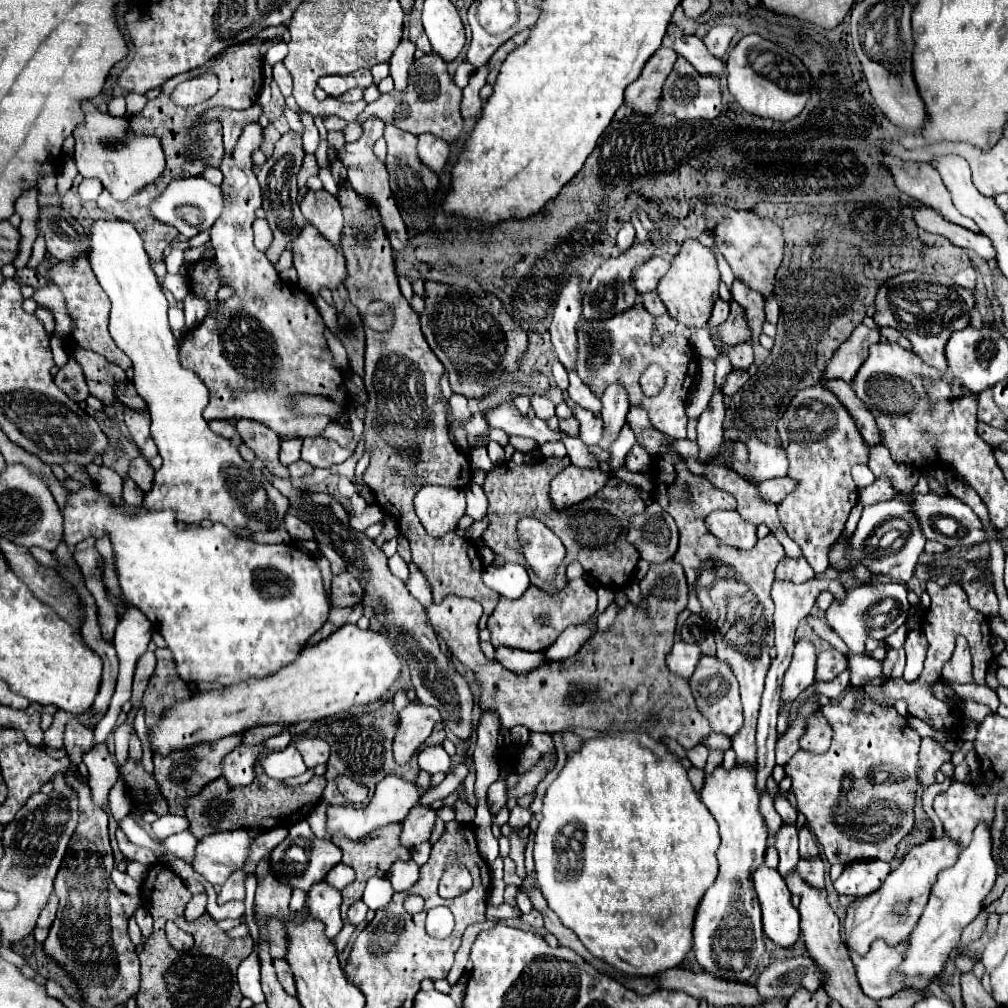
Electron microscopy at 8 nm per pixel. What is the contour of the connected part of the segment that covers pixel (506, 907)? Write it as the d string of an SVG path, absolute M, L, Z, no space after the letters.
M503 903L501 907L489 907L487 909L487 919L519 919L521 917L521 911L517 909L517 905L509 905L509 903Z

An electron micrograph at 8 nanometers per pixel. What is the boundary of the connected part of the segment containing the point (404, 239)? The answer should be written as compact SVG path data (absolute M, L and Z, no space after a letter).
M371 119L367 123L363 123L363 137L357 141L357 143L347 143L343 149L341 149L341 157L343 157L343 163L349 171L349 185L353 187L353 191L357 195L361 195L363 199L367 199L381 215L381 223L383 223L383 229L389 237L389 243L395 251L405 251L407 245L409 245L409 235L407 235L407 229L403 225L403 219L399 215L399 209L397 209L397 203L393 199L393 193L391 193L391 185L389 185L389 173L387 173L387 167L373 155L373 143L383 137L383 127L385 123L379 121L379 119Z

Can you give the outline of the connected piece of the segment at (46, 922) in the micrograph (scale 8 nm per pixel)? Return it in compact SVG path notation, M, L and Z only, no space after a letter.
M51 895L47 907L41 911L41 915L39 915L39 919L37 919L37 927L41 927L41 929L49 929L49 927L51 927L53 919L55 919L55 913L57 913L57 903L59 903L59 899L55 899L55 897Z

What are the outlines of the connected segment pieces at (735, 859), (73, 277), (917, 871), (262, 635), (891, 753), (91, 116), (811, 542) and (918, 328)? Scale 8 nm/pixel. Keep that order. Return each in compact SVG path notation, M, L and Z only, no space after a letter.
M735 765L731 771L717 767L711 777L705 777L705 785L701 791L701 801L707 805L715 821L719 823L721 833L721 847L717 851L719 859L719 877L713 887L709 887L697 907L695 925L693 925L693 951L697 963L705 973L711 973L719 979L733 981L733 983L747 983L753 975L757 975L759 967L763 965L765 953L765 933L761 923L761 907L751 883L751 871L755 865L763 865L763 855L767 849L767 829L763 817L759 813L759 795L755 795L755 771L749 767Z
M77 255L73 261L65 261L65 263L57 263L51 271L49 271L49 279L61 289L63 297L65 297L65 305L67 305L67 315L73 321L73 331L67 335L65 345L69 345L67 349L91 349L99 355L103 355L107 361L119 365L123 371L131 369L131 359L115 345L115 341L111 339L109 331L107 331L107 315L111 309L111 303L107 299L107 295L101 291L89 263L85 255Z
M943 835L941 839L929 839L927 843L913 847L905 855L901 867L887 875L879 891L863 899L855 899L849 905L847 919L845 919L847 947L863 955L869 951L869 945L875 939L883 939L895 947L901 945L915 929L915 923L919 921L919 915L923 913L923 907L927 905L929 891L937 879L937 873L951 867L955 859L959 857L961 849L963 849L961 843L957 839L951 839L949 835Z
M97 489L71 493L65 507L67 545L85 537L109 535L115 551L119 587L127 601L139 607L173 651L177 673L187 683L207 681L233 685L251 677L263 679L295 661L307 639L327 621L329 605L325 601L321 571L317 559L295 545L259 545L237 537L221 523L209 529L177 529L173 511L153 511L143 517L127 517L111 505Z
M851 687L843 701L821 707L821 713L833 729L831 747L825 755L807 755L807 751L799 749L785 765L785 773L793 781L789 793L793 793L799 811L807 817L809 829L821 843L823 853L831 865L847 865L853 861L871 859L891 861L899 839L903 839L903 835L907 835L907 831L911 831L915 823L915 767L921 737L905 725L903 717L895 711L895 707L883 707L879 703L873 703L867 695L863 709L859 713L853 713L855 699L857 691Z
M83 101L81 105L89 105L85 113L85 123L77 125L73 131L75 137L75 163L83 177L101 179L103 187L111 191L111 195L119 201L129 199L135 191L151 183L165 169L165 155L159 139L149 135L131 135L125 143L119 137L127 137L127 117L111 117L107 113L97 111L91 101Z
M823 385L801 389L777 421L779 439L789 455L789 477L799 483L795 493L779 503L779 517L789 537L803 547L803 557L821 573L829 567L829 547L841 535L849 511L857 503L851 465L867 463L867 443L859 435L847 409Z
M907 271L885 281L875 297L875 323L879 327L893 327L903 333L911 343L913 351L923 357L925 363L939 371L947 371L943 347L953 331L969 325L969 313L975 305L973 293L955 285L945 275L927 275L919 271Z

